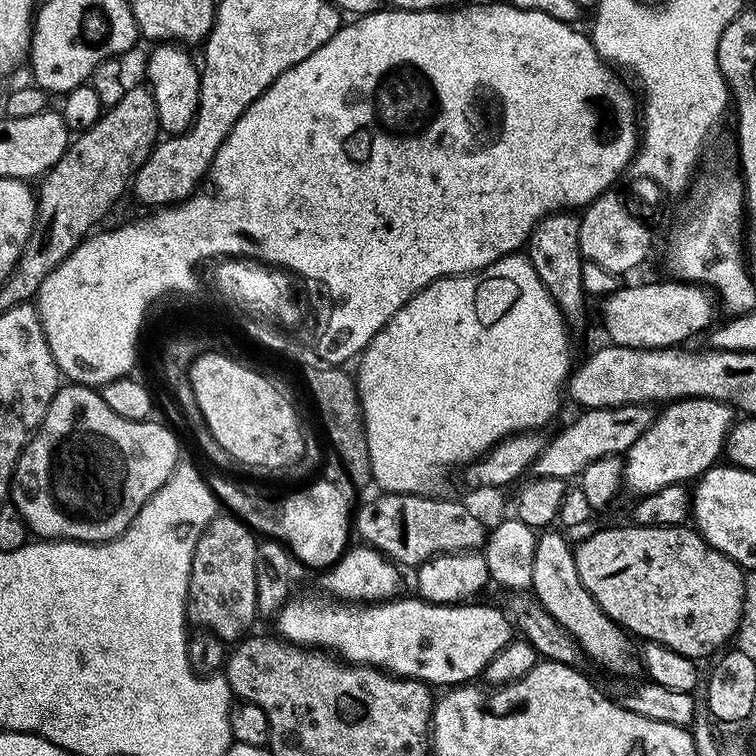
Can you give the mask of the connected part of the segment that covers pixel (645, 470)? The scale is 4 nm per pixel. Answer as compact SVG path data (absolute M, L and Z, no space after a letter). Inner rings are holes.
M685 397L679 401L671 401L661 411L663 413L653 419L651 426L643 432L634 446L628 449L622 468L625 487L628 486L630 491L636 493L636 496L650 495L668 485L687 483L690 481L688 479L694 478L708 469L711 471L717 465L716 460L723 455L727 435L734 418L730 413L722 412L722 408L724 408L723 403L712 397Z

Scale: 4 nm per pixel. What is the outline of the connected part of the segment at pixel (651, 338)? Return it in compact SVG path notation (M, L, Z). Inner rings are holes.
M677 280L670 282L650 282L638 286L623 286L613 289L608 298L602 304L602 316L605 324L610 327L609 340L617 347L667 348L683 345L692 334L698 334L705 329L707 331L713 321L714 302L707 293L707 289L699 285Z

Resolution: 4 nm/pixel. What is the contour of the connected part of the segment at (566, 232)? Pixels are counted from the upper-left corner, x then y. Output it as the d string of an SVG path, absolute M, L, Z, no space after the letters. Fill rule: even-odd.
M563 211L549 213L533 228L526 245L526 256L542 279L551 297L565 316L571 329L582 324L584 316L584 259L580 252L581 220L577 213Z

